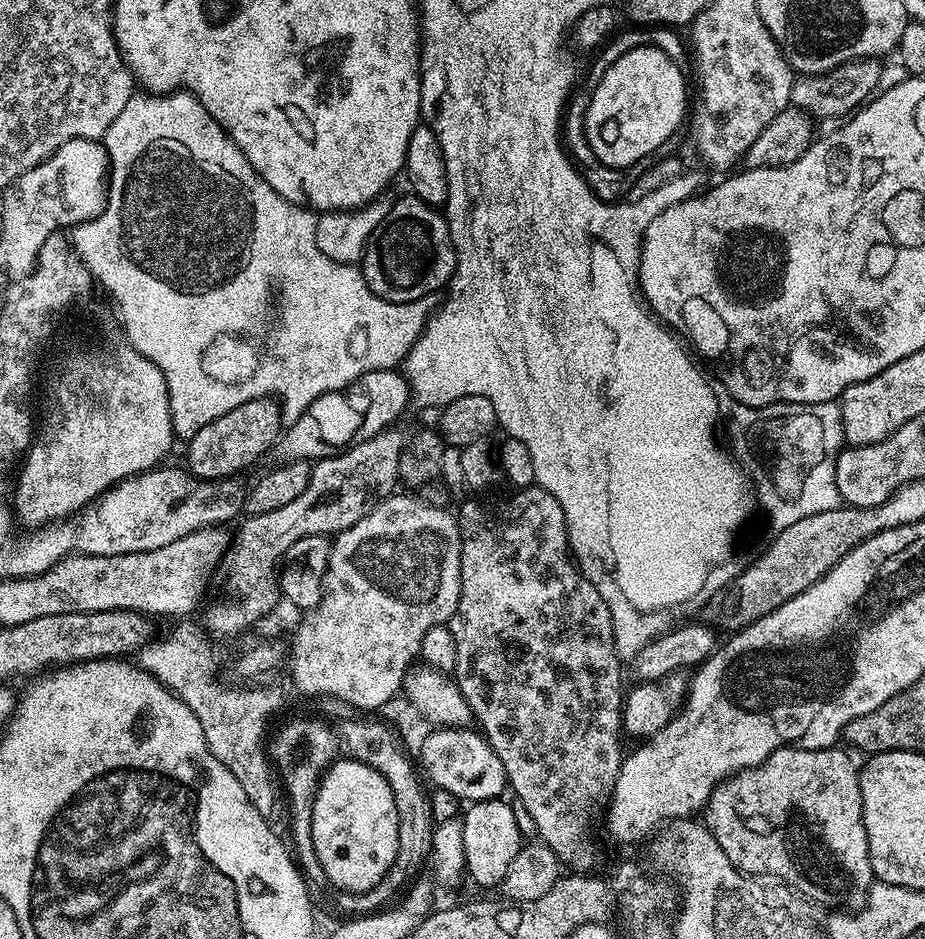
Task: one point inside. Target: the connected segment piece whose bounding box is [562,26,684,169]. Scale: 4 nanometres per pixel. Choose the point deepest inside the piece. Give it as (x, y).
(664, 38)

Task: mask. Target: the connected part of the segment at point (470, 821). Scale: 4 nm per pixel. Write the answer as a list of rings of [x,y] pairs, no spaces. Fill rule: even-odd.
[[[507,799],[477,800],[467,805],[462,816],[464,822],[464,849],[467,875],[472,876],[476,884],[484,888],[493,888],[506,878],[506,870],[510,870],[510,862],[518,858],[518,850],[522,847],[522,837],[518,830],[518,822],[514,822],[514,810]]]

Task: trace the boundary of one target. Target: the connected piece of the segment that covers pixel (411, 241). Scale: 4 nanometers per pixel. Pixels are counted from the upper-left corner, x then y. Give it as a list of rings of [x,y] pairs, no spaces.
[[[414,194],[407,195],[393,203],[386,218],[369,240],[362,261],[362,271],[370,290],[374,290],[378,298],[395,304],[414,302],[423,296],[439,293],[439,288],[441,287],[441,291],[451,281],[452,274],[456,270],[456,248],[452,245],[447,219],[433,205],[422,202]]]

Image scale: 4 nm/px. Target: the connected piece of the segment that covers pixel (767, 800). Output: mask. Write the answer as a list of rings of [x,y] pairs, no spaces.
[[[840,746],[818,750],[789,747],[774,750],[763,764],[745,768],[720,783],[710,794],[702,820],[718,846],[722,846],[726,858],[730,858],[731,863],[736,860],[733,866],[739,872],[744,873],[747,868],[776,868],[776,872],[784,872],[781,880],[791,884],[813,904],[828,910],[841,906],[859,910],[868,903],[874,877],[862,818],[860,774],[858,764]]]

